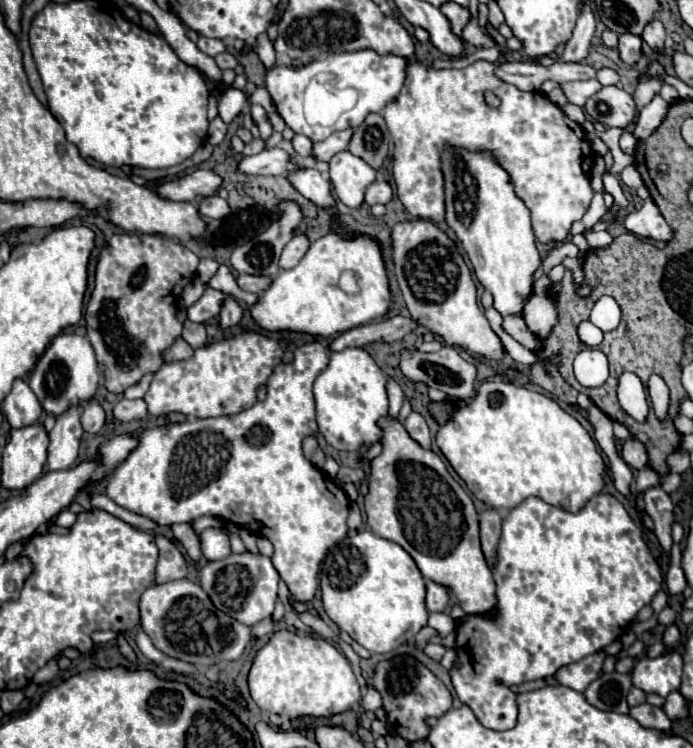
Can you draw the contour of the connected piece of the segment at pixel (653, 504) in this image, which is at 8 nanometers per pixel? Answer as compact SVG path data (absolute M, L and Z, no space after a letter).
M648 488L642 496L644 496L646 512L654 520L654 532L658 536L658 542L660 542L662 550L670 552L670 546L672 546L670 526L672 526L672 520L674 520L672 500L662 488Z

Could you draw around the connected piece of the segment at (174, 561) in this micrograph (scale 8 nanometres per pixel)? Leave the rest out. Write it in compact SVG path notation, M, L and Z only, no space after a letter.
M162 536L156 538L156 544L160 548L160 560L158 560L158 566L156 566L156 580L154 582L166 584L166 582L184 578L188 568L186 568L184 556L176 550L176 546Z

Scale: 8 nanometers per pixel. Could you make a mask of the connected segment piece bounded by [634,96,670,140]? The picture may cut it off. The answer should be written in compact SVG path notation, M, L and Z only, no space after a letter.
M654 96L654 100L640 112L640 120L638 120L638 128L634 130L634 136L638 140L650 136L650 132L654 132L662 120L666 118L666 112L668 112L668 102L664 102L660 96Z

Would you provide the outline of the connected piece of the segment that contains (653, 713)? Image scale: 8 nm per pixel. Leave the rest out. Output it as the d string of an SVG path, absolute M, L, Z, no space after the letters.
M648 702L630 708L630 716L632 716L634 720L638 720L644 728L670 730L670 726L672 726L672 722L670 722L670 718L666 716L666 712L664 712L662 708L658 708L658 706L648 704Z

